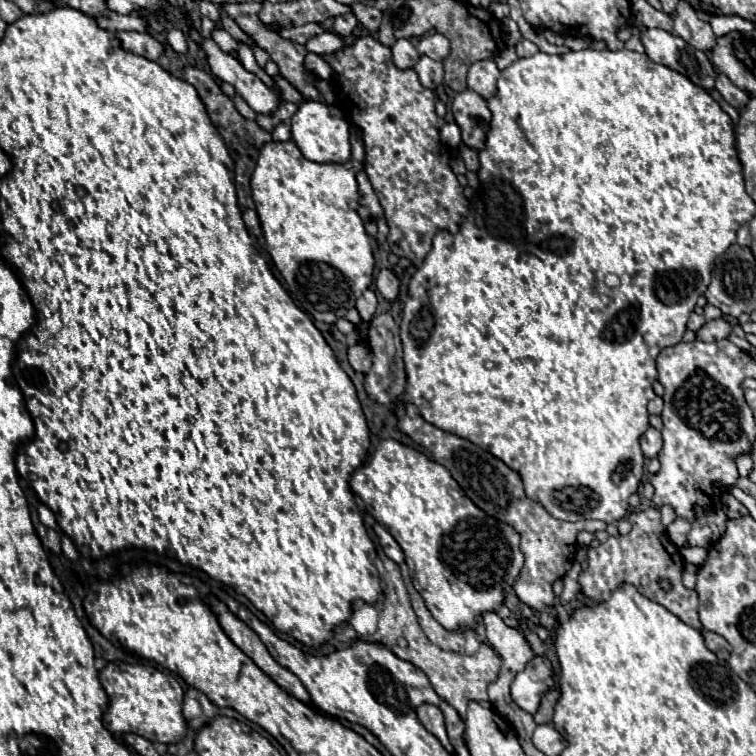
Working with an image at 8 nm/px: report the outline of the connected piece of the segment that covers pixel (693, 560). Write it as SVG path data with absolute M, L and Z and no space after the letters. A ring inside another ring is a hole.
M683 547L683 549L681 549L681 555L683 555L683 559L685 559L687 563L697 565L697 567L707 559L707 551L701 549L701 547Z

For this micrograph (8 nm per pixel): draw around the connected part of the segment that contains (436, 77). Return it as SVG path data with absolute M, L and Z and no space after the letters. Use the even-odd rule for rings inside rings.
M421 57L415 65L415 71L419 75L419 81L427 89L437 89L443 83L443 65L439 61L433 61L429 57Z

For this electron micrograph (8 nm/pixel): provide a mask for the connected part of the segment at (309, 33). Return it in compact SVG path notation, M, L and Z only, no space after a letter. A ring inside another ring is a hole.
M305 23L301 27L283 27L279 29L279 35L287 41L293 41L293 43L299 43L299 45L305 45L309 39L321 35L325 29L319 25L319 23Z

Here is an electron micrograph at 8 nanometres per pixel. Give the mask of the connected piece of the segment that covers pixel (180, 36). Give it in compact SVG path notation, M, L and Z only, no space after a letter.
M171 31L169 37L167 37L167 43L169 43L177 53L187 51L187 35L185 35L183 31Z

